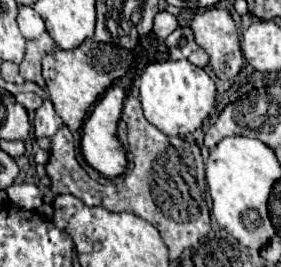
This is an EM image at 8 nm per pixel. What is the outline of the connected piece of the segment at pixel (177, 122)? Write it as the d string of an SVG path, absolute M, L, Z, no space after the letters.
M186 59L150 63L140 75L140 103L144 109L144 117L166 135L182 137L186 133L194 133L212 111L214 101L214 81L204 69L188 63Z

